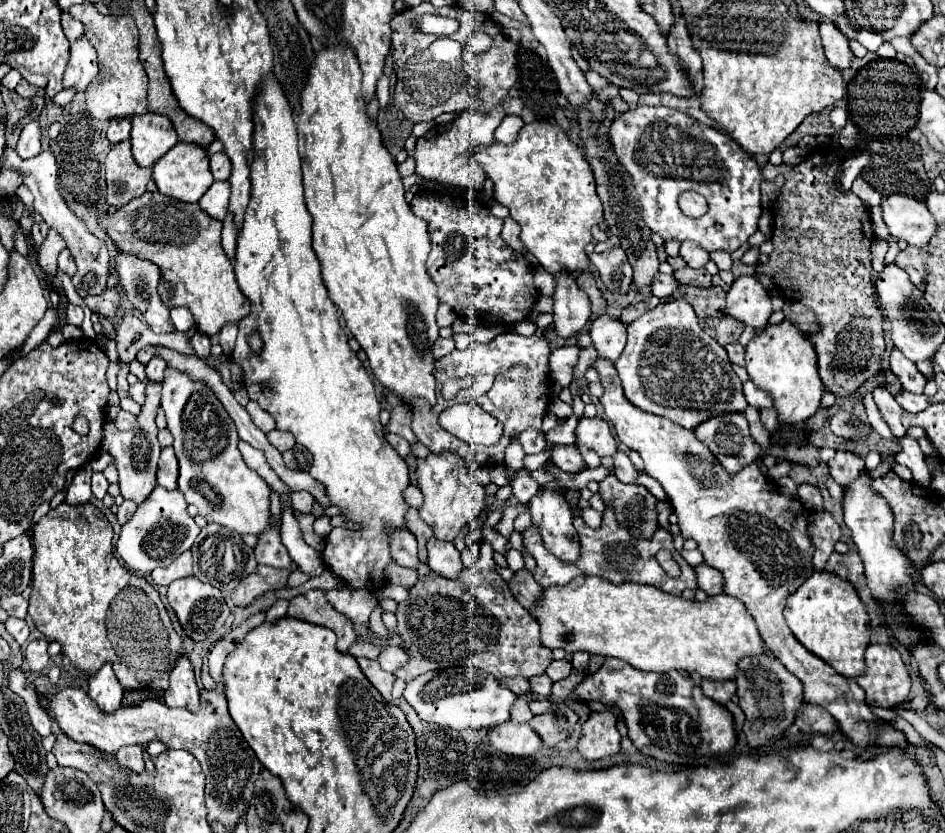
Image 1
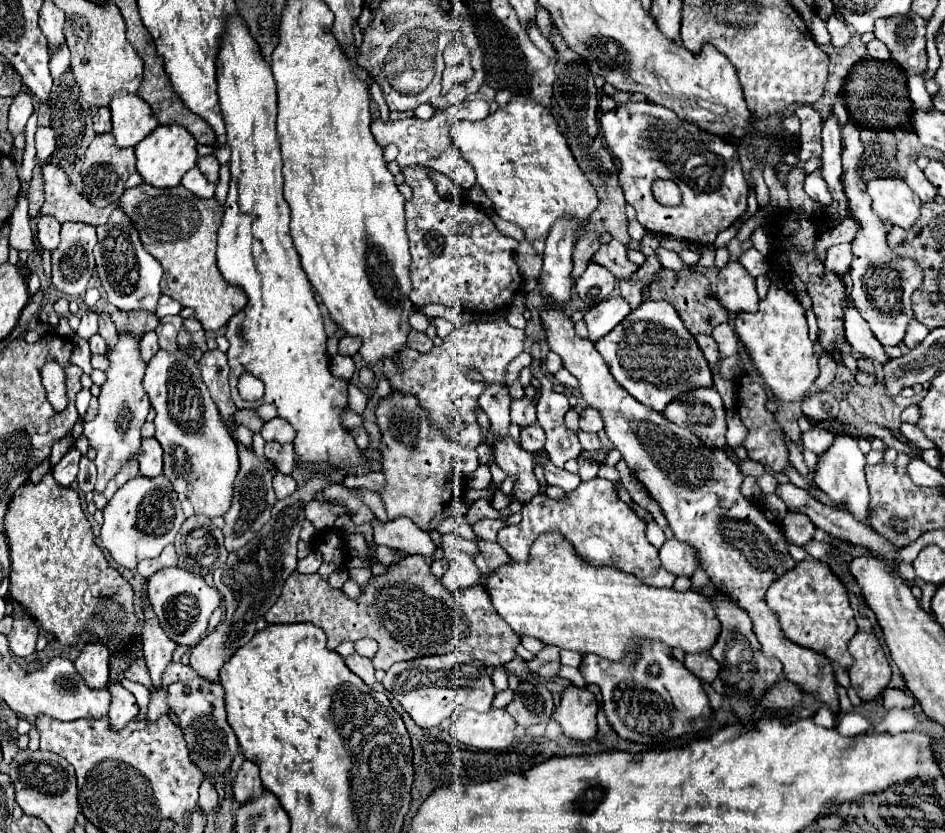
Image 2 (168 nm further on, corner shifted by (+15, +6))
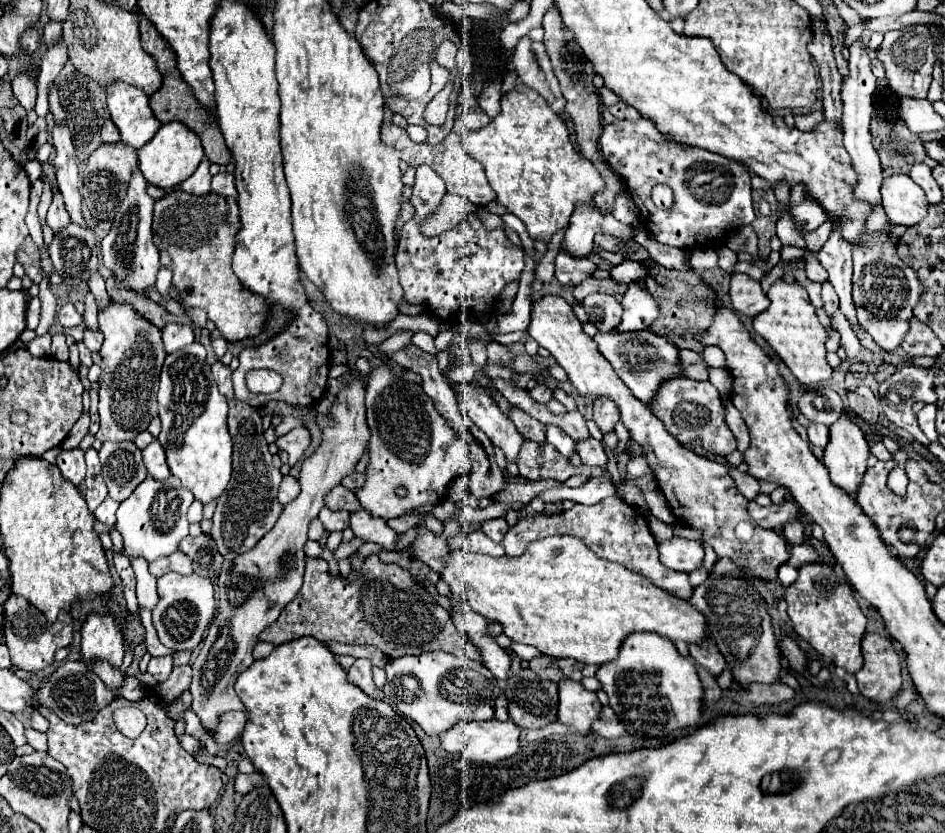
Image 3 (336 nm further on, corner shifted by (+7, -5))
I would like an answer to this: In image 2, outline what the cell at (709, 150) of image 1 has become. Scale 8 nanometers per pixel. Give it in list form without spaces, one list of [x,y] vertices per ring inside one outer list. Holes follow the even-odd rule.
[[[633,102],[621,104],[603,114],[599,124],[605,146],[619,162],[619,184],[623,196],[635,208],[637,220],[647,230],[709,246],[715,242],[719,232],[727,230],[747,210],[749,186],[735,144],[679,118],[663,122],[655,116],[643,114]],[[657,178],[669,178],[681,188],[679,206],[661,206],[655,202],[651,184]]]

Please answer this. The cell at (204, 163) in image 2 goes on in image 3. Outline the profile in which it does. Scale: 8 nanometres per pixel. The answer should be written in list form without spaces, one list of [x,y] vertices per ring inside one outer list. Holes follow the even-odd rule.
[[[217,173],[213,177],[213,191],[217,195],[223,195],[223,197],[237,197],[237,189],[235,189],[235,179],[231,173]]]

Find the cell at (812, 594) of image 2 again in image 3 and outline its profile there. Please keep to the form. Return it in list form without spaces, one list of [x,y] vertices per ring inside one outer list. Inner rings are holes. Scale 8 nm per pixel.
[[[807,563],[799,567],[797,581],[785,589],[785,601],[795,633],[811,643],[821,657],[847,673],[857,673],[863,667],[861,639],[865,635],[867,619],[853,597],[853,589],[847,583],[837,583],[835,571],[829,565]]]

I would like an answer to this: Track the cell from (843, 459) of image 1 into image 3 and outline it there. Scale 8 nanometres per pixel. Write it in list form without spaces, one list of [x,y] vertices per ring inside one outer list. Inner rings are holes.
[[[811,423],[809,429],[807,429],[807,435],[809,435],[809,443],[811,445],[817,445],[817,447],[825,447],[829,443],[829,429],[825,425],[819,425],[819,423]]]

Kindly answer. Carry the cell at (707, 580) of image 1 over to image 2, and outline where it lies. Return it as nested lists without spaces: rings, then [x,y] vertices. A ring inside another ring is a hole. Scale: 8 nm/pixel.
[[[675,538],[665,540],[665,544],[659,548],[659,558],[663,568],[667,568],[673,574],[685,574],[691,576],[695,572],[697,564],[697,552],[693,552],[691,544],[679,542]]]

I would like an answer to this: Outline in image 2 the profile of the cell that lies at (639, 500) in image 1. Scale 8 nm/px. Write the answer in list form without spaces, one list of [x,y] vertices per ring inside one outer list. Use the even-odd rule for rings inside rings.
[[[581,454],[577,458],[577,462],[579,462],[579,476],[581,476],[581,480],[587,482],[587,480],[593,480],[597,476],[599,464],[595,460],[589,460],[585,454]]]

